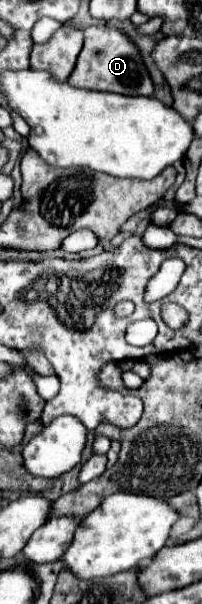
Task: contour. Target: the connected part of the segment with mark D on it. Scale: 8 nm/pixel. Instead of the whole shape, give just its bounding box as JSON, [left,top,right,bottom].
[67,25,153,95]

